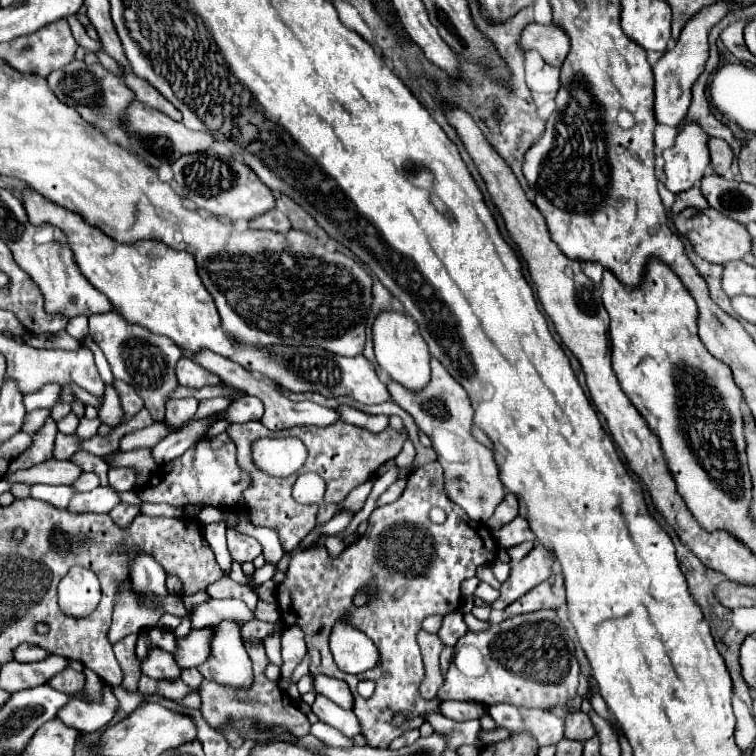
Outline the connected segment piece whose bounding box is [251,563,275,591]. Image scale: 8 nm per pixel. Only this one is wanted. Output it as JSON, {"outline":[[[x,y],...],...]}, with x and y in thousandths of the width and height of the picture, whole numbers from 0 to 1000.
{"outline":[[[351,747],[351,750],[345,750],[344,753],[340,753],[337,758],[335,758],[336,763],[336,774],[332,774],[333,780],[337,780],[337,772],[344,774],[354,767],[358,767],[358,763],[361,763],[361,755],[364,755],[364,750],[361,747]]]}

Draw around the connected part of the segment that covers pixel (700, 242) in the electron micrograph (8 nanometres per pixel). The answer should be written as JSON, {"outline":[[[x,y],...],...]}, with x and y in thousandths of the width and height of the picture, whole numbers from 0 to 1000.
{"outline":[[[940,274],[935,279],[925,279],[925,276],[901,279],[893,287],[893,300],[903,313],[911,316],[919,335],[925,335],[925,340],[930,340],[938,348],[959,351],[964,345],[983,343],[988,335],[993,335],[996,327],[996,316],[985,298],[980,298],[978,292],[964,292],[964,287],[954,287],[954,282],[948,282]]]}

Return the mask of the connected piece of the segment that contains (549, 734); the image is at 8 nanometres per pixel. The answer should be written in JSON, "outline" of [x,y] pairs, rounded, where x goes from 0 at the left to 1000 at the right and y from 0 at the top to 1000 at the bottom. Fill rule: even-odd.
{"outline":[[[649,933],[644,943],[660,962],[668,962],[679,970],[700,970],[702,975],[710,978],[713,988],[745,978],[747,954],[742,948],[734,948],[734,943],[729,940],[679,933]]]}

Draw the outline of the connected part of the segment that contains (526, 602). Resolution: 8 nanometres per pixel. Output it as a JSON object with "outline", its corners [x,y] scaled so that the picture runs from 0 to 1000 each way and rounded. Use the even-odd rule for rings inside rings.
{"outline":[[[718,769],[716,774],[708,774],[705,782],[694,784],[694,790],[687,790],[684,795],[679,795],[679,800],[671,800],[668,816],[679,816],[687,811],[705,811],[713,806],[739,806],[742,798],[745,795],[731,787],[729,771]]]}

